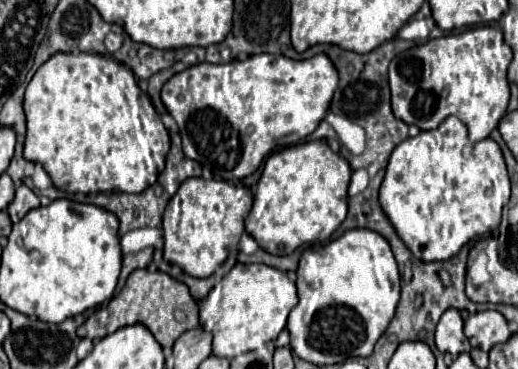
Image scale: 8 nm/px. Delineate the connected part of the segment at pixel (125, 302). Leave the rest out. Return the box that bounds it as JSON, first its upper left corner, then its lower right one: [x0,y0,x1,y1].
[77,269,198,347]

